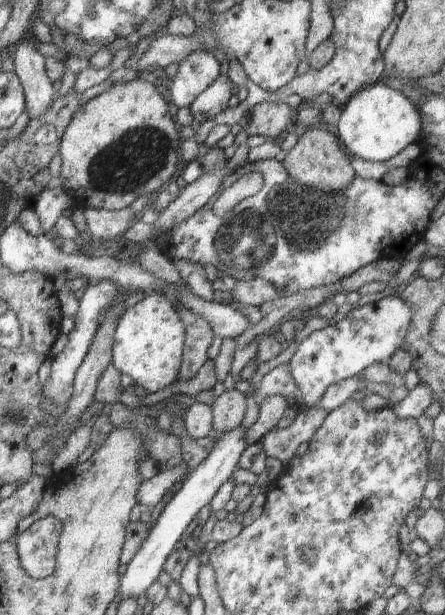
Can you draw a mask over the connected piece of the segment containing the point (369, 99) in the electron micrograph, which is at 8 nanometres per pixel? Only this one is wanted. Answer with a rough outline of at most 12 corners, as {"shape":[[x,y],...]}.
{"shape":[[384,80],[337,126],[350,155],[382,164],[419,142],[418,104]]}

